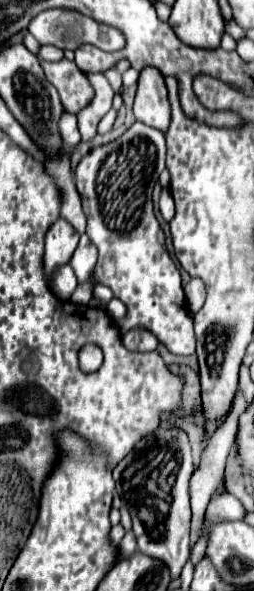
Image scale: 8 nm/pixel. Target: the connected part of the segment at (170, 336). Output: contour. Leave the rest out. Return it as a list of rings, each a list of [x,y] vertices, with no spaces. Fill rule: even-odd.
[[[135,121],[127,133],[115,139],[109,145],[93,149],[77,167],[77,189],[83,199],[83,211],[87,215],[87,235],[99,249],[99,259],[95,267],[95,281],[107,285],[117,299],[121,299],[129,313],[119,321],[119,329],[125,333],[133,327],[149,329],[157,335],[157,339],[175,355],[191,355],[195,353],[195,335],[193,335],[193,319],[187,315],[187,303],[181,289],[181,275],[175,263],[169,257],[165,247],[165,235],[161,225],[153,213],[153,183],[157,181],[159,171],[165,169],[165,135],[159,129],[151,129]]]

